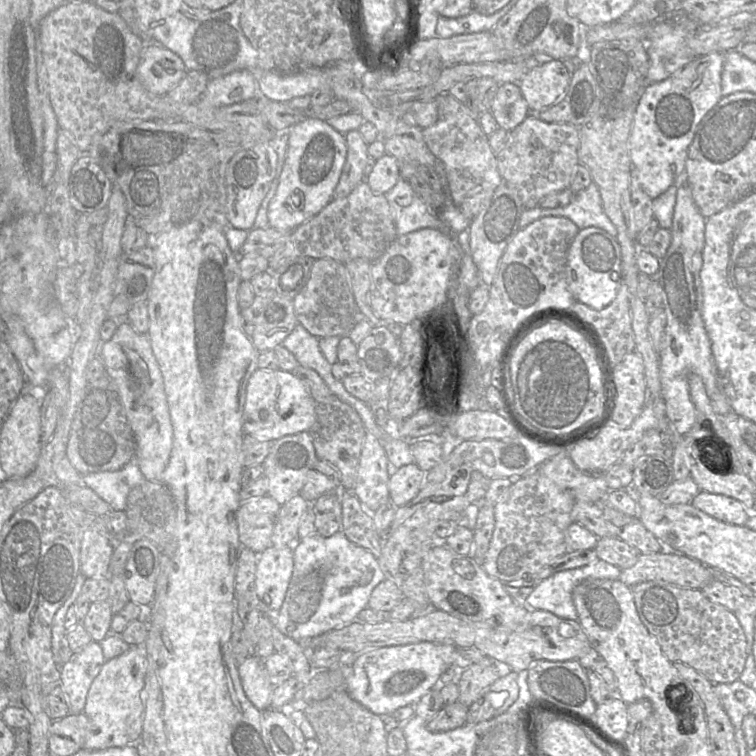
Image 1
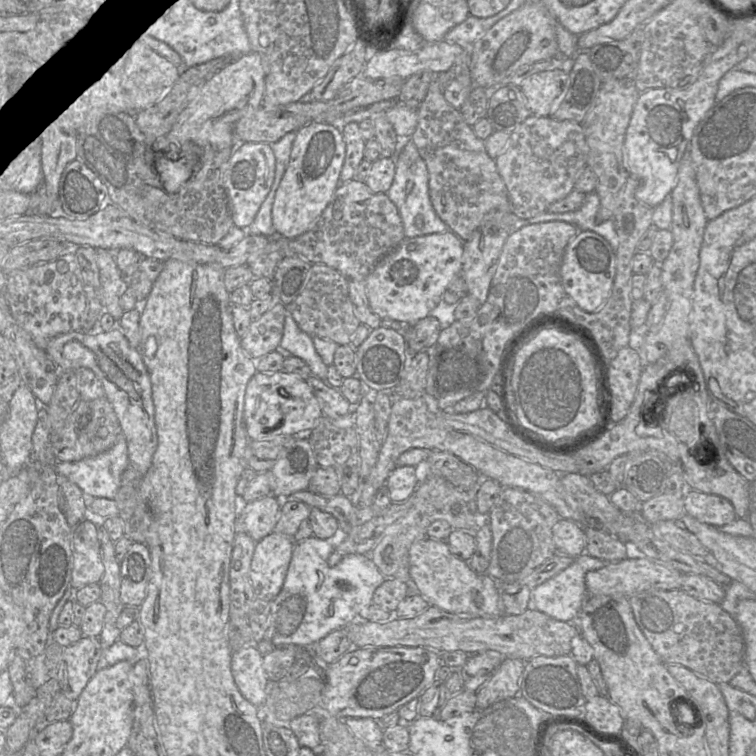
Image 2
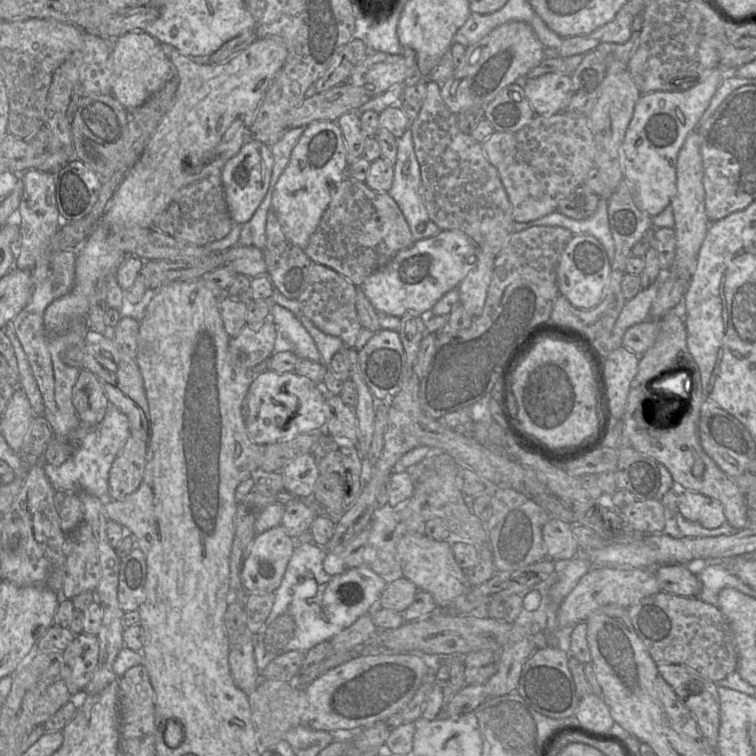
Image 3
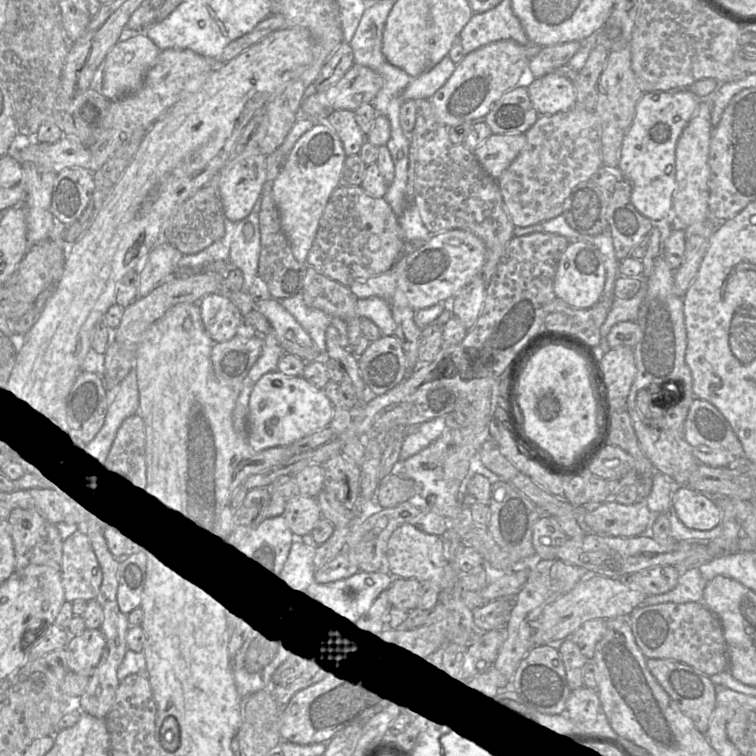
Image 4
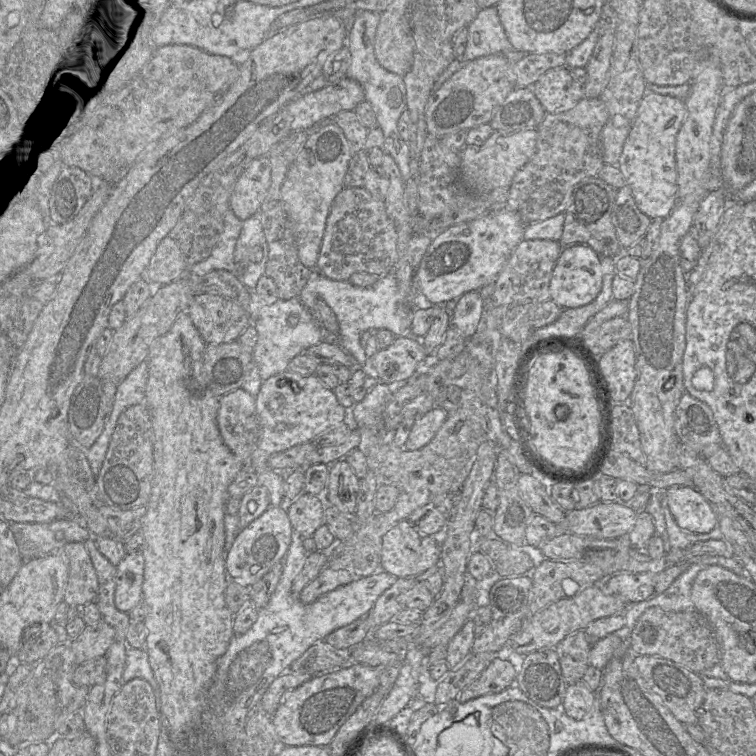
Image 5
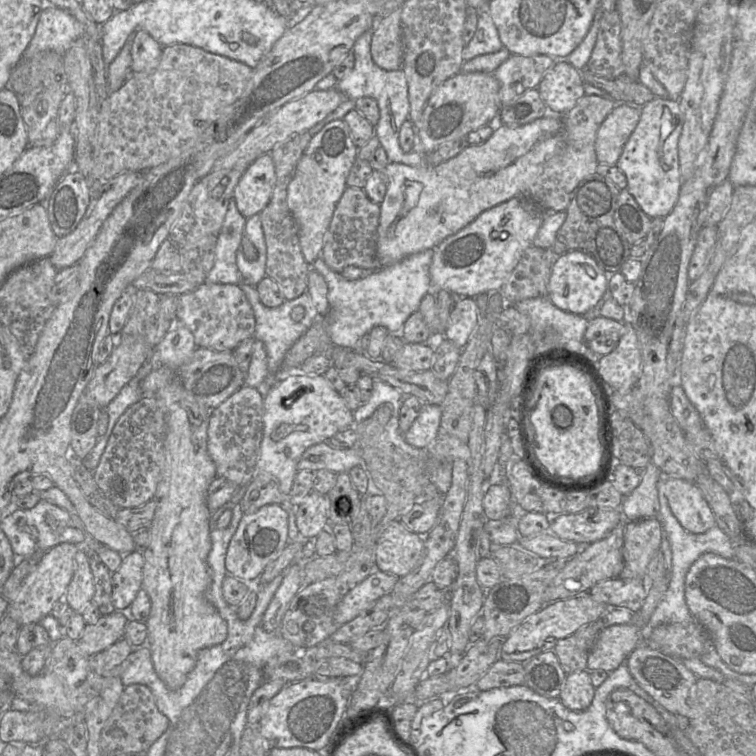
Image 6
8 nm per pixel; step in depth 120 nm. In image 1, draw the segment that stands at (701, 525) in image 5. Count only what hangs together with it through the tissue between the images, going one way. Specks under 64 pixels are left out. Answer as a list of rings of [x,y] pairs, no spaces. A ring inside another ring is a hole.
[[[701,490],[692,499],[691,504],[709,516],[731,525],[745,526],[752,513],[732,497]]]

